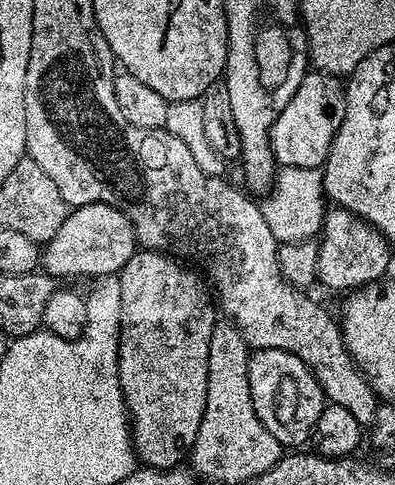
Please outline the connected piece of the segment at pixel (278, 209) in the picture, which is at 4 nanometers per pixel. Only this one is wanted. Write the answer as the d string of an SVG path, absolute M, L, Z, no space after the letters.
M281 167L275 173L265 196L260 202L261 212L268 222L268 228L280 244L307 241L321 231L324 216L328 211L328 199L320 168Z

